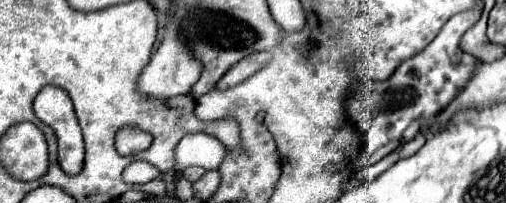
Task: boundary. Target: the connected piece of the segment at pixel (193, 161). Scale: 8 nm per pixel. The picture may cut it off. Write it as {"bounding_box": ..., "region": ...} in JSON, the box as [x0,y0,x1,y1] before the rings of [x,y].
{"bounding_box":[175,133,227,171],"region":[[[187,133],[175,147],[175,171],[183,171],[193,165],[207,171],[217,169],[225,153],[227,149],[217,137],[207,133]]]}

